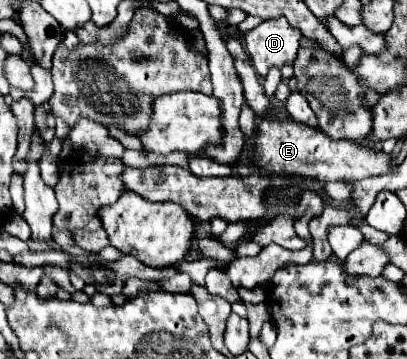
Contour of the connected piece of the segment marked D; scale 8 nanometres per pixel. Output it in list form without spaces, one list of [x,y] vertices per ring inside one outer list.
[[[285,17],[269,19],[245,33],[247,53],[255,71],[265,77],[269,67],[293,65],[299,51],[299,29],[291,27]]]

